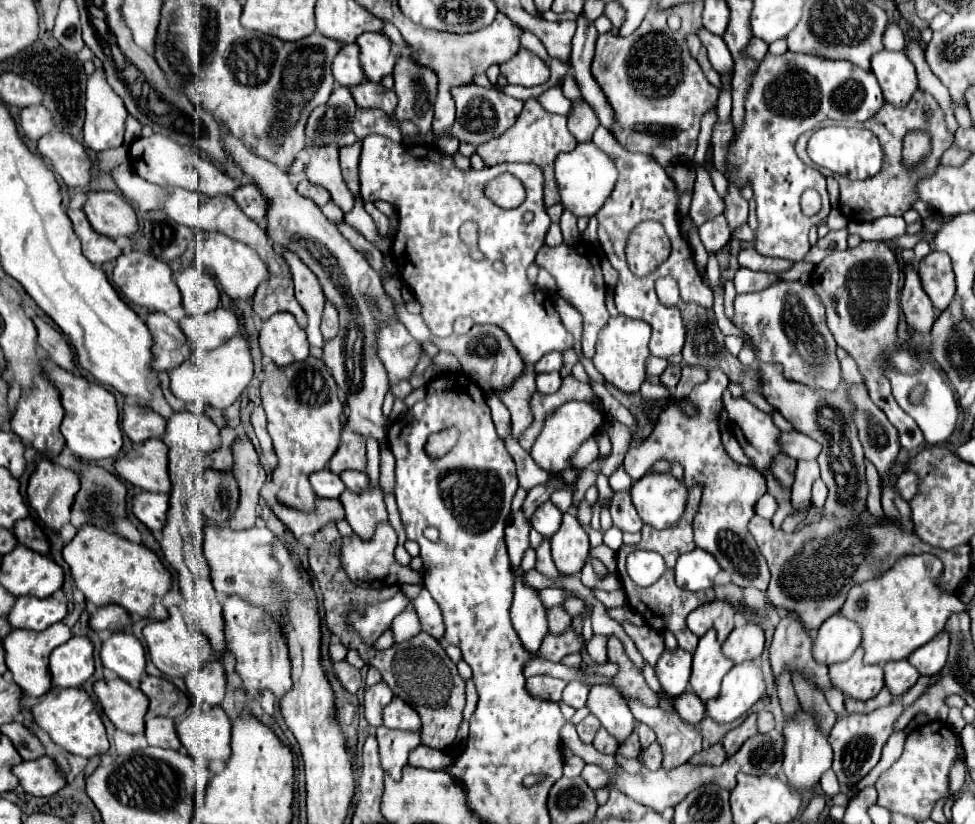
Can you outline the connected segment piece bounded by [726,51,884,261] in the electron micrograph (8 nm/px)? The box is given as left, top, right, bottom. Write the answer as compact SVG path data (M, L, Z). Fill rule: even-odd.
M788 51L778 57L768 53L762 59L756 81L748 93L744 129L738 139L732 141L726 161L726 171L738 171L736 181L742 187L748 179L752 181L758 215L754 249L760 255L800 261L810 249L808 229L820 225L830 213L826 177L800 161L796 155L796 139L798 141L802 133L812 131L824 119L866 121L878 113L882 105L884 97L876 75L850 61L832 61ZM806 189L816 189L822 197L822 209L814 217L806 217L800 209L800 195Z

